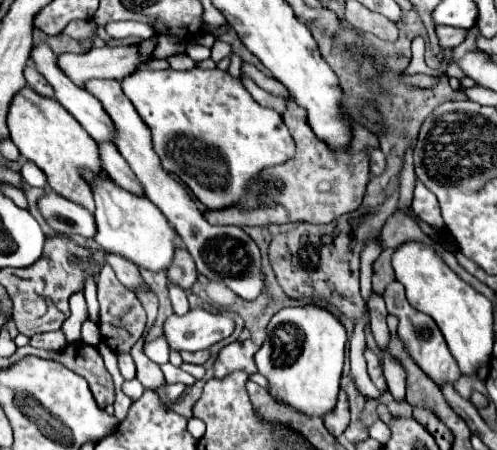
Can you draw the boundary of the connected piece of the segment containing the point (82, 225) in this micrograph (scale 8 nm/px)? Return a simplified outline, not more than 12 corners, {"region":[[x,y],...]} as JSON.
{"region":[[54,191],[40,199],[56,233],[96,235],[94,213]]}

